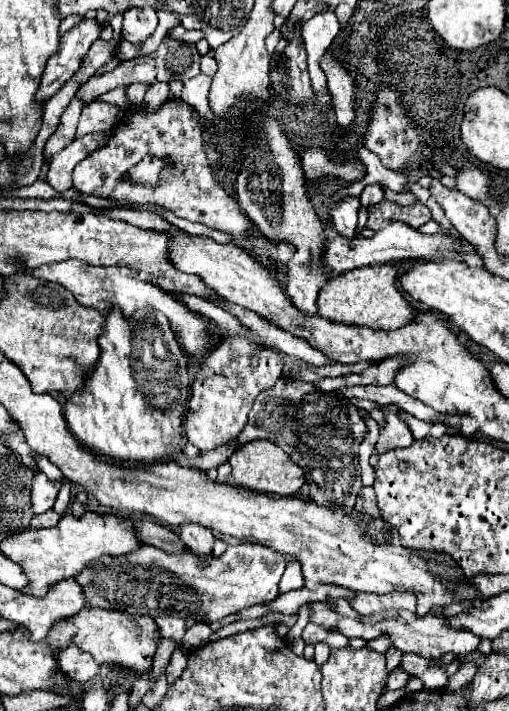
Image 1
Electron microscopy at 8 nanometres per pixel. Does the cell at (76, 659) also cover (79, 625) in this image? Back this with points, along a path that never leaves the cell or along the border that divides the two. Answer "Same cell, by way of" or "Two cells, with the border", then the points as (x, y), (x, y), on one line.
Two cells, with the border (57, 657), (60, 650), (70, 646), (70, 644), (75, 644), (82, 652), (90, 654), (101, 665)

